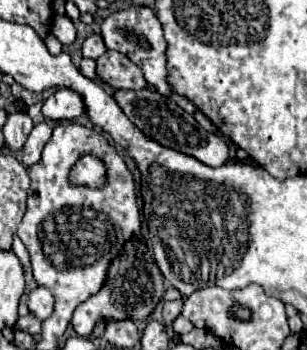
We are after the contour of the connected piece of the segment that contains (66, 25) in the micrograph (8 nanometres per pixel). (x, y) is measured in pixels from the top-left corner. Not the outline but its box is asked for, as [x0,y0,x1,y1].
[51,16,75,46]

